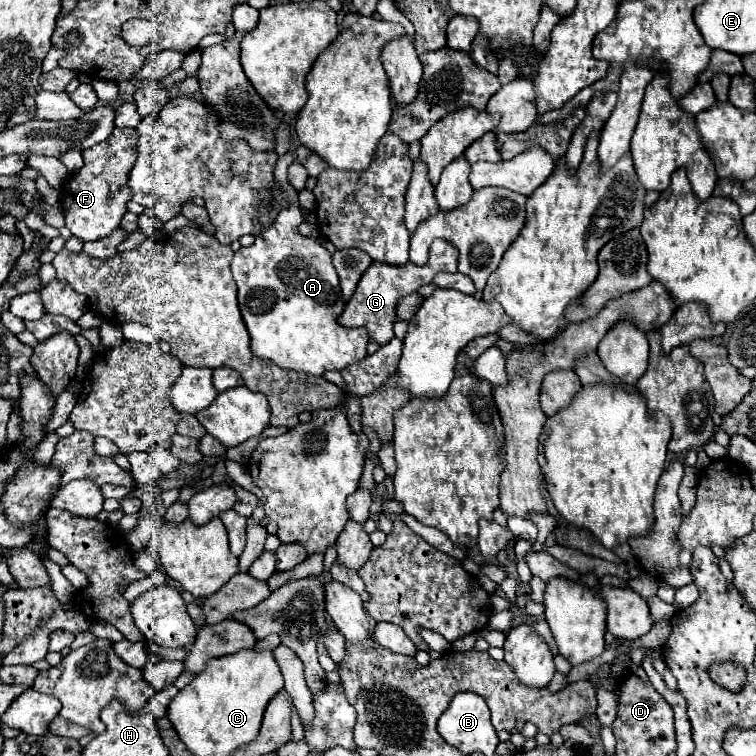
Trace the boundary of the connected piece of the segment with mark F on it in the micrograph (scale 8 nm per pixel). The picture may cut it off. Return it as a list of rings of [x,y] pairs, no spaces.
[[[116,127],[106,141],[82,151],[86,165],[78,173],[70,175],[64,187],[60,189],[60,203],[66,211],[66,227],[80,241],[86,243],[104,239],[120,227],[120,221],[126,215],[126,203],[132,197],[128,187],[128,175],[138,155],[136,141],[136,129]]]

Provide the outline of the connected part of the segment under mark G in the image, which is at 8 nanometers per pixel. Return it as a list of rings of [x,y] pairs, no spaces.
[[[438,239],[438,241],[432,243],[430,251],[432,251],[432,261],[426,263],[424,267],[416,267],[412,263],[406,263],[406,265],[400,265],[400,267],[392,267],[392,265],[386,265],[386,263],[372,263],[366,269],[366,275],[362,275],[352,299],[346,303],[346,309],[344,309],[342,317],[338,319],[338,323],[344,325],[344,327],[364,327],[364,329],[368,329],[370,341],[374,341],[378,345],[386,345],[394,337],[392,327],[396,323],[398,301],[402,297],[418,291],[422,285],[432,283],[436,273],[456,271],[458,251],[454,251],[454,247],[450,247],[450,243]]]

